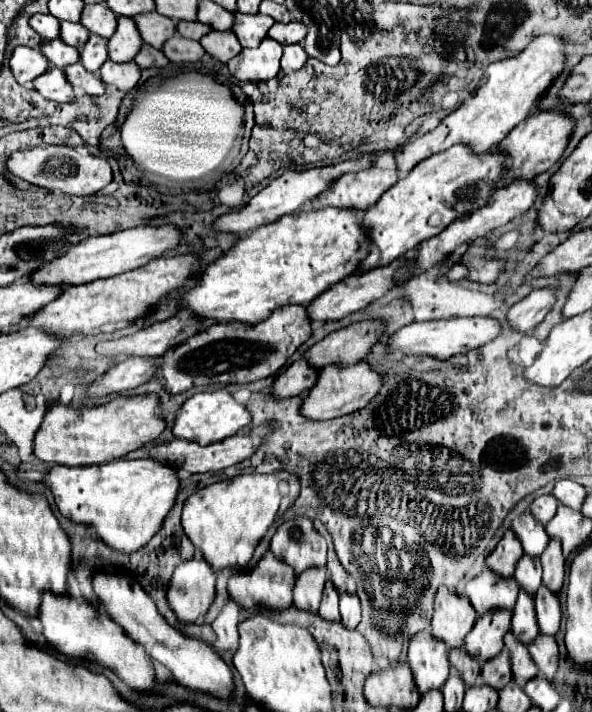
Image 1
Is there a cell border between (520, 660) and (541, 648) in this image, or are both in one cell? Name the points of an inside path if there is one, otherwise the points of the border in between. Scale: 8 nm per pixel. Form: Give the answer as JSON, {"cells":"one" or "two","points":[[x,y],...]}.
{"cells":"two","points":[[527,645],[529,656],[531,656],[532,661],[535,662],[535,664],[537,665],[539,676]]}

